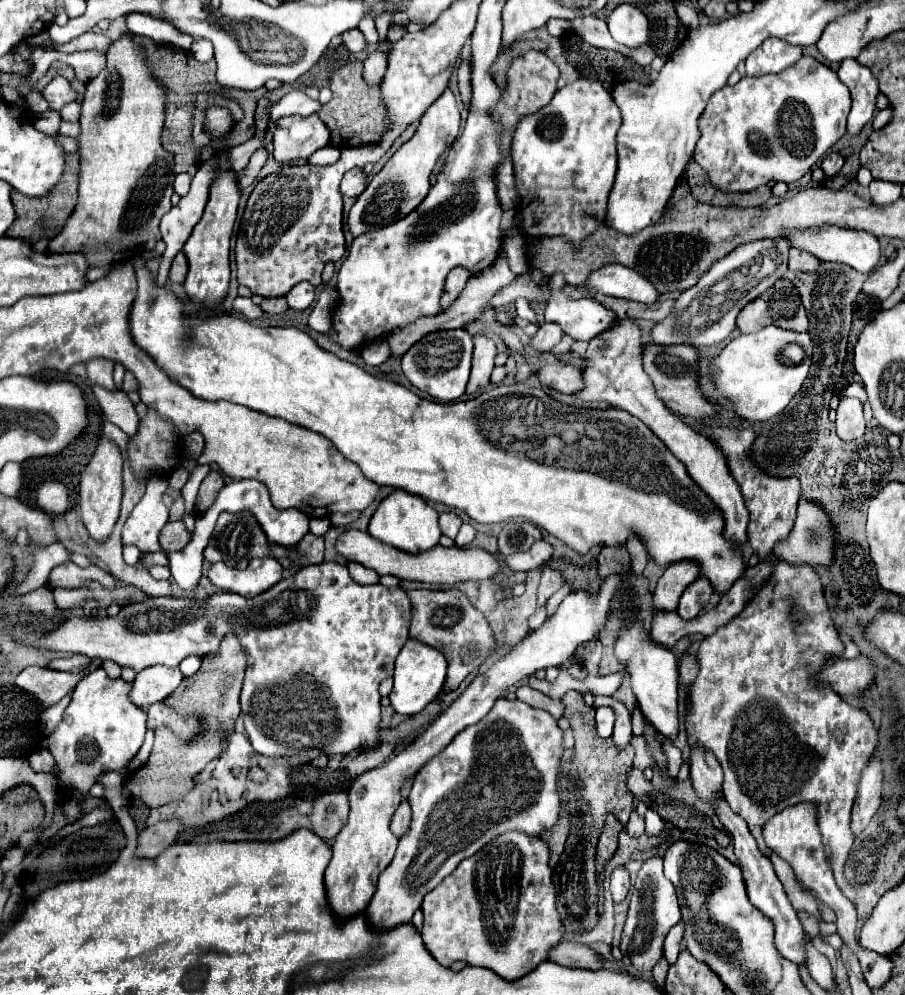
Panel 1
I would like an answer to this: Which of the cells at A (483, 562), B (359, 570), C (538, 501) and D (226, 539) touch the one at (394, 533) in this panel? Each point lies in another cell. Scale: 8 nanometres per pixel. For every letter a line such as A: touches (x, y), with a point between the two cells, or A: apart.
A: touches (399, 548)
B: apart
C: touches (413, 494)
D: apart

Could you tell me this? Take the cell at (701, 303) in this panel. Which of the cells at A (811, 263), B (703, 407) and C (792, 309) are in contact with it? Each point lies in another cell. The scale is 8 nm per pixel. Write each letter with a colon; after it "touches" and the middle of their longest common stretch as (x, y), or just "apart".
A: touches (788, 257)
B: touches (673, 344)
C: touches (753, 299)

